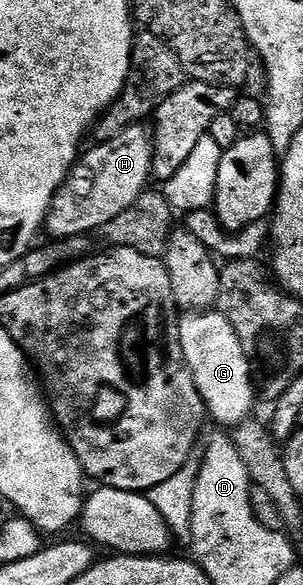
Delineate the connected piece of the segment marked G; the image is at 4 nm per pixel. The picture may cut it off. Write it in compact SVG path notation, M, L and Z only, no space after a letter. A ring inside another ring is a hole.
M190 312L179 321L180 348L184 352L184 360L194 377L196 388L206 405L207 415L219 422L222 428L233 428L251 417L250 409L256 399L254 376L250 373L250 362L246 358L244 348L240 344L240 336L228 324L228 320L220 312Z

